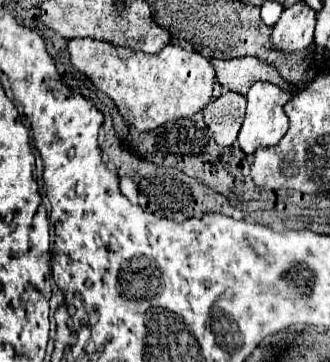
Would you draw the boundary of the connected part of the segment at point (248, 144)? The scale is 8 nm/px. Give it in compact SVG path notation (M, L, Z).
M255 82L255 86L251 86L249 94L245 96L247 114L245 114L245 120L243 120L239 138L237 138L237 142L245 154L253 154L253 150L259 146L275 146L285 136L285 132L289 128L289 118L287 118L283 106L301 90L303 88L299 88L299 86L295 86L293 90L281 90L279 86L275 86L271 82Z

